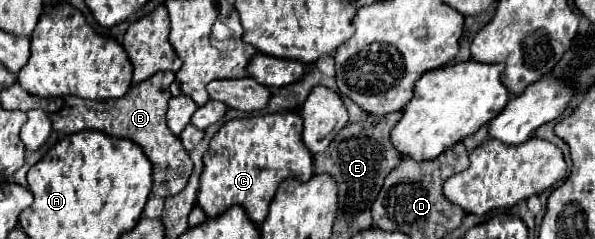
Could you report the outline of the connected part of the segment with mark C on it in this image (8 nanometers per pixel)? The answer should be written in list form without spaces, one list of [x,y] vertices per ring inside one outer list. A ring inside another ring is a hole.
[[[269,113],[269,115],[259,115],[259,117],[249,117],[249,119],[231,119],[227,121],[211,139],[209,151],[203,157],[203,173],[201,173],[201,185],[199,185],[199,195],[197,203],[203,207],[207,217],[217,217],[223,211],[227,211],[231,205],[243,205],[247,215],[251,217],[253,223],[263,223],[269,211],[269,203],[283,179],[289,175],[305,181],[311,179],[313,175],[313,157],[311,151],[303,145],[301,141],[301,127],[303,119],[299,113]]]

